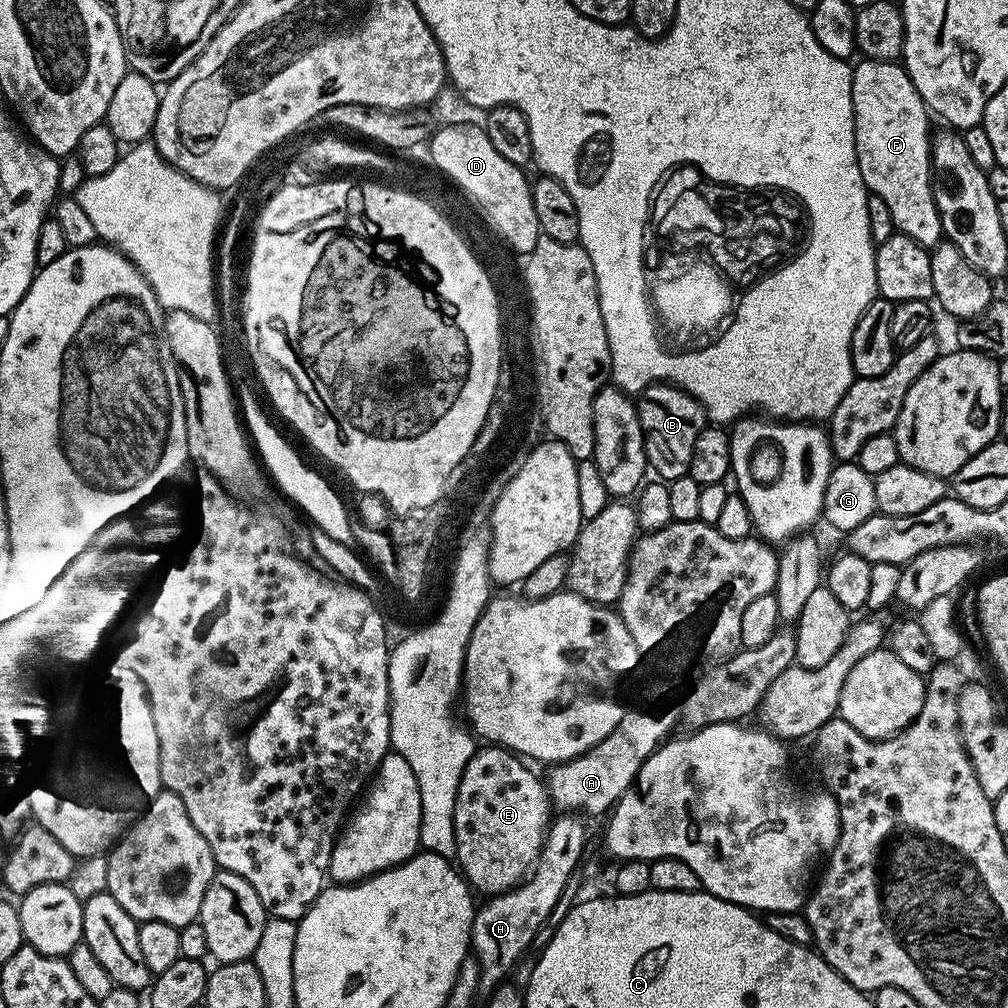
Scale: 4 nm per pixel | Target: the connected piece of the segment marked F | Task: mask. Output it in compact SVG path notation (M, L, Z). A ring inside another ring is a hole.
M861 59L852 69L852 101L854 102L854 134L858 166L864 186L871 195L882 198L894 218L896 232L914 238L923 248L936 247L942 239L940 215L932 197L932 138L928 132L930 113L924 99L918 94L908 72L891 60Z

